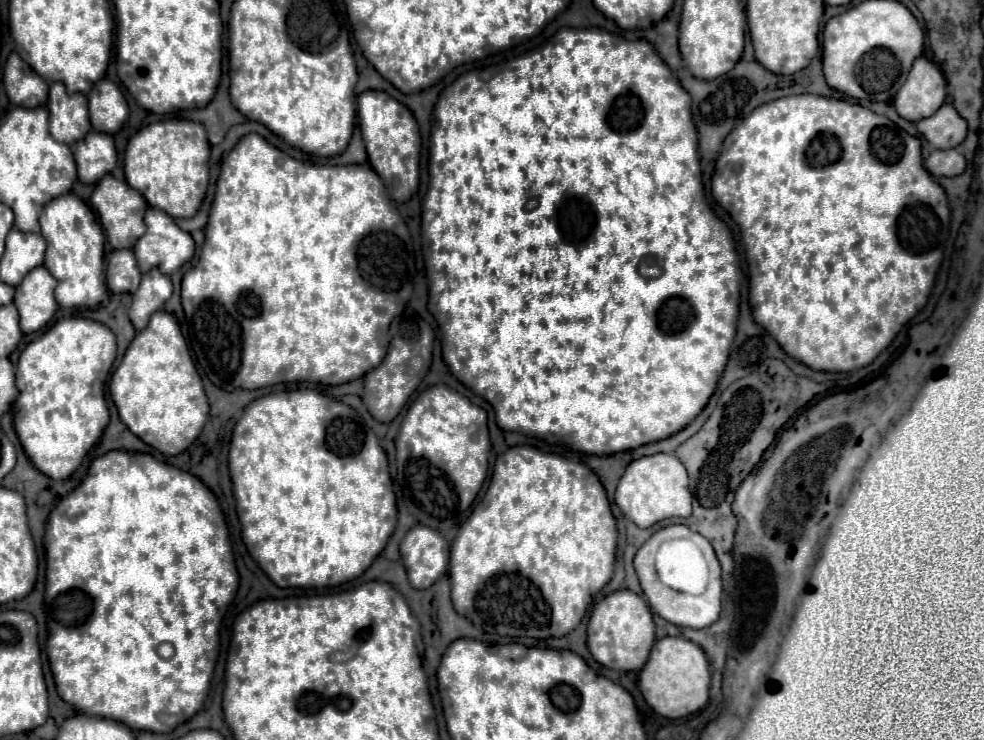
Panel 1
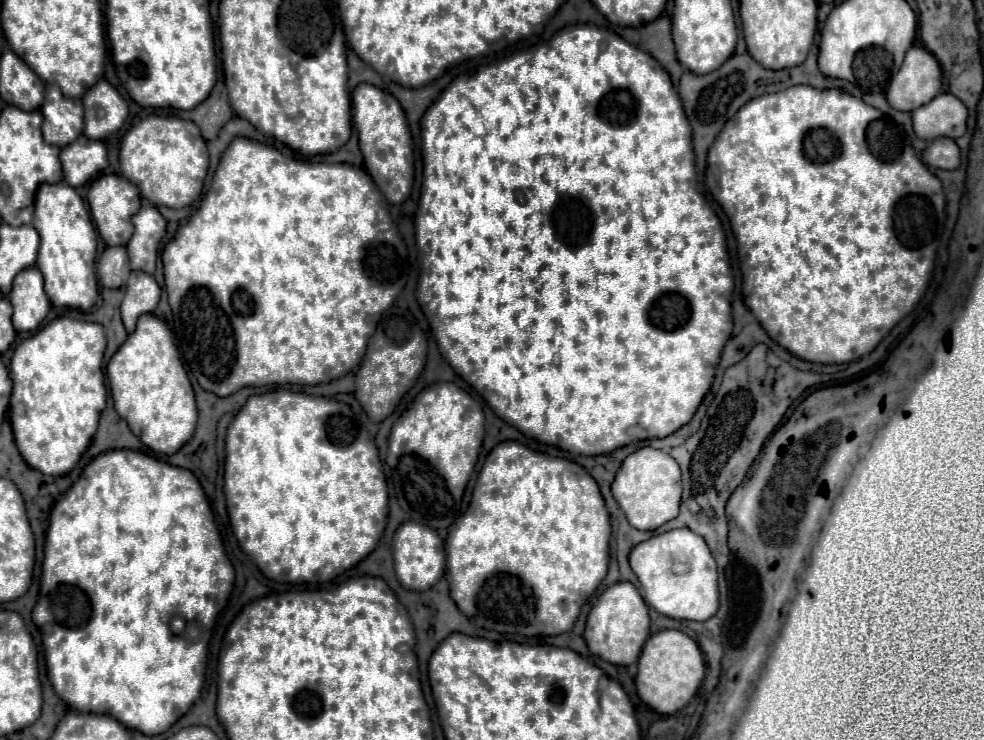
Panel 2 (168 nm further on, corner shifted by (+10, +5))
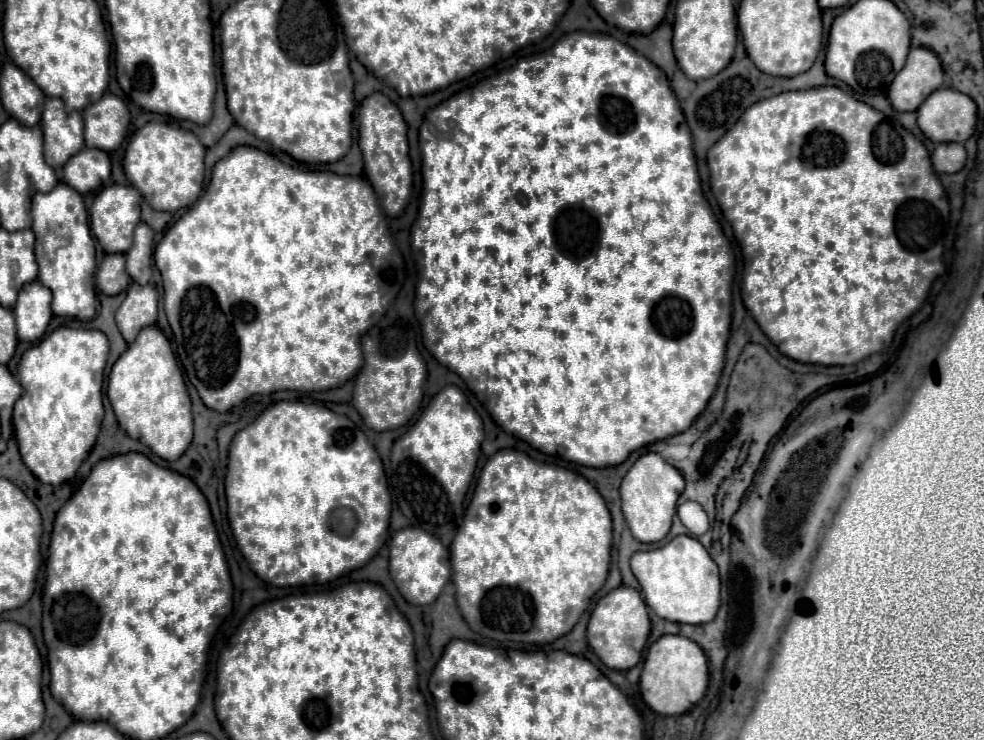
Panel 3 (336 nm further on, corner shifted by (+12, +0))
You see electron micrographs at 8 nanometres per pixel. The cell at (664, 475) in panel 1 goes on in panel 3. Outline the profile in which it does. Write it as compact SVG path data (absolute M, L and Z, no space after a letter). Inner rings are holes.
M645 453L633 463L633 467L627 471L627 475L621 481L619 495L623 501L621 505L623 517L637 541L655 543L669 533L671 519L677 511L679 489L683 487L685 487L685 481L681 477L681 471L677 471L657 453Z

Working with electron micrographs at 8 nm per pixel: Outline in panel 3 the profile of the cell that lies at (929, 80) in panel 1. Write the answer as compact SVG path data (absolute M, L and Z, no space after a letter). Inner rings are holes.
M913 47L907 63L889 87L889 101L895 111L917 111L929 93L943 85L943 67L937 55L925 47Z

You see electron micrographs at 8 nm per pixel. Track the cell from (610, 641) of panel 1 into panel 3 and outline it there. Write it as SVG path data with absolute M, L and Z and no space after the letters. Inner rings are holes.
M621 585L597 601L587 625L587 643L609 669L627 671L641 661L641 651L647 643L649 629L651 621L645 601L635 589Z

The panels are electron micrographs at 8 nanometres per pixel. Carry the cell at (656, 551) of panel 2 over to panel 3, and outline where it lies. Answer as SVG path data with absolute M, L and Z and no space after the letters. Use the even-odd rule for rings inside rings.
M677 535L665 547L637 551L631 557L631 571L637 577L645 603L663 619L675 623L703 625L713 621L719 609L719 569L705 547L691 535Z

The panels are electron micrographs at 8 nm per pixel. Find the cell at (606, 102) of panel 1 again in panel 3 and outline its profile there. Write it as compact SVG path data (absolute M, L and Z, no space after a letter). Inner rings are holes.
M569 33L569 35L567 35L567 37L563 37L563 39L561 39L561 41L559 41L559 43L557 43L557 45L554 45L554 46L553 46L553 48L552 48L552 49L551 49L551 50L549 50L549 51L547 51L547 52L545 52L545 53L542 53L542 54L539 54L539 55L535 55L535 56L532 56L532 57L529 57L529 58L524 58L524 59L522 59L522 60L520 60L520 61L519 61L519 62L518 62L518 63L517 63L517 64L516 64L516 65L515 65L515 66L513 66L513 67L512 67L512 68L510 68L510 69L507 69L507 70L505 70L505 71L502 71L502 72L500 72L500 73L498 73L498 74L497 74L497 75L495 75L495 76L493 76L493 77L490 77L490 78L487 78L487 79L485 79L485 80L483 80L483 81L481 81L481 82L479 82L479 83L478 83L478 84L476 84L476 85L475 85L475 86L473 86L473 87L470 87L470 88L467 88L467 89L465 89L465 90L462 90L462 91L460 91L460 92L458 92L458 93L457 93L457 94L455 94L455 95L453 95L453 96L452 96L452 97L450 97L450 98L449 98L449 99L447 99L447 100L446 100L446 101L444 101L444 102L442 102L442 103L441 103L441 104L439 104L439 105L437 105L437 107L433 107L433 109L429 109L429 111L427 111L427 113L425 113L425 119L423 119L423 123L421 123L421 127L419 127L419 145L421 145L421 153L423 153L423 167L421 167L421 173L423 173L423 187L425 187L425 195L423 195L423 205L421 205L421 209L419 209L419 219L421 219L421 221L419 221L419 227L417 227L417 223L415 223L415 229L411 229L411 250L412 250L412 251L415 251L415 250L416 250L416 251L415 251L415 253L414 253L414 258L413 258L413 259L414 259L414 260L415 260L415 261L414 261L414 262L415 262L415 265L416 265L416 267L417 267L417 268L423 268L423 269L421 269L421 271L420 271L420 273L422 273L422 272L423 272L423 277L421 277L421 281L419 281L419 287L417 287L417 301L414 301L414 312L415 312L415 314L416 314L416 315L417 315L417 319L419 319L419 315L421 315L421 329L435 329L435 333L433 333L433 339L435 339L435 345L433 345L433 347L431 347L431 353L433 353L433 357L435 357L435 359L437 359L437 361L439 361L439 363L441 363L441 365L447 365L447 367L449 367L449 369L453 369L453 371L455 371L455 373L457 373L457 375L461 375L461 377L463 377L463 379L465 379L465 381L467 381L467 383L469 383L469 389L470 389L470 390L471 390L471 391L472 391L472 392L473 392L473 393L474 393L474 394L475 394L475 396L476 396L476 397L477 397L477 398L478 398L478 399L479 399L479 401L480 401L480 402L481 402L481 403L482 403L482 404L483 404L483 405L484 405L484 407L485 407L485 408L486 408L486 409L487 409L487 410L488 410L488 411L489 411L489 413L491 413L491 415L493 415L493 419L495 419L495 421L497 421L497 423L499 423L499 425L501 425L501 427L503 427L503 429L505 429L505 431L507 431L507 433L511 433L511 435L515 435L515 437L519 437L519 439L523 439L523 441L527 441L527 443L529 443L529 445L531 445L531 447L535 447L535 449L539 449L539 451L543 451L543 453L547 453L547 455L559 455L559 457L561 457L561 459L565 459L565 461L571 461L571 463L579 463L579 465L587 465L587 467L607 467L607 465L619 465L619 463L623 463L623 461L625 461L625 459L627 459L627 455L629 455L629 453L631 453L631 451L635 451L635 449L639 449L639 447L645 447L645 445L649 445L649 443L653 443L653 441L661 441L661 439L667 439L667 437L673 437L673 435L679 435L679 433L683 433L683 431L685 431L685 429L687 429L687 427L689 427L689 425L691 425L691 423L693 423L693 421L695 421L695 419L697 419L697 415L699 415L699 413L701 413L701 411L703 411L703 409L705 409L705 405L707 405L707 401L709 401L709 399L711 399L711 395L713 395L713 391L715 391L715 387L717 387L717 381L719 381L719 377L721 377L721 369L723 369L723 359L725 359L725 345L727 345L727 339L729 339L729 327L731 327L731 281L733 281L733 253L731 253L731 245L729 245L729 241L727 241L727 237L725 237L725 235L723 235L723 231L721 231L721 227L719 227L719 223L717 223L717 221L715 221L715 219L713 219L713 215L711 215L711 209L709 209L709 203L707 203L707 201L705 201L705 197L703 197L703 193L701 193L701 183L699 183L699 175L697 175L697 165L695 165L695 155L693 155L693 141L691 141L691 131L689 131L689 127L687 127L687 121L685 121L685 117L684 117L684 115L683 115L683 113L681 113L681 109L679 109L679 103L677 103L677 97L675 97L675 93L673 93L673 91L671 91L671 87L669 87L669 79L667 79L667 75L665 75L665 73L663 73L663 71L661 71L661 69L659 69L659 67L657 67L657 65L653 65L653 63L651 63L651 61L649 61L649 59L647 59L647 57L643 57L643 55L637 55L637 53L635 53L635 51L633 51L633 49L629 49L629 47L625 47L625 45L621 45L621 43L619 43L619 41L618 41L618 40L617 40L617 39L615 39L615 38L614 38L614 37L612 37L612 36L609 36L609 35L605 35L605 34L602 34L602 35L599 35L599 33Z

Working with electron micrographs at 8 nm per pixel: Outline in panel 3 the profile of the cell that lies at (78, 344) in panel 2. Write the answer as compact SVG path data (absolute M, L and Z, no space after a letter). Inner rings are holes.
M59 327L29 347L17 367L23 395L13 409L13 427L19 453L29 471L43 483L61 485L77 473L95 445L103 421L103 367L109 341L95 329Z

